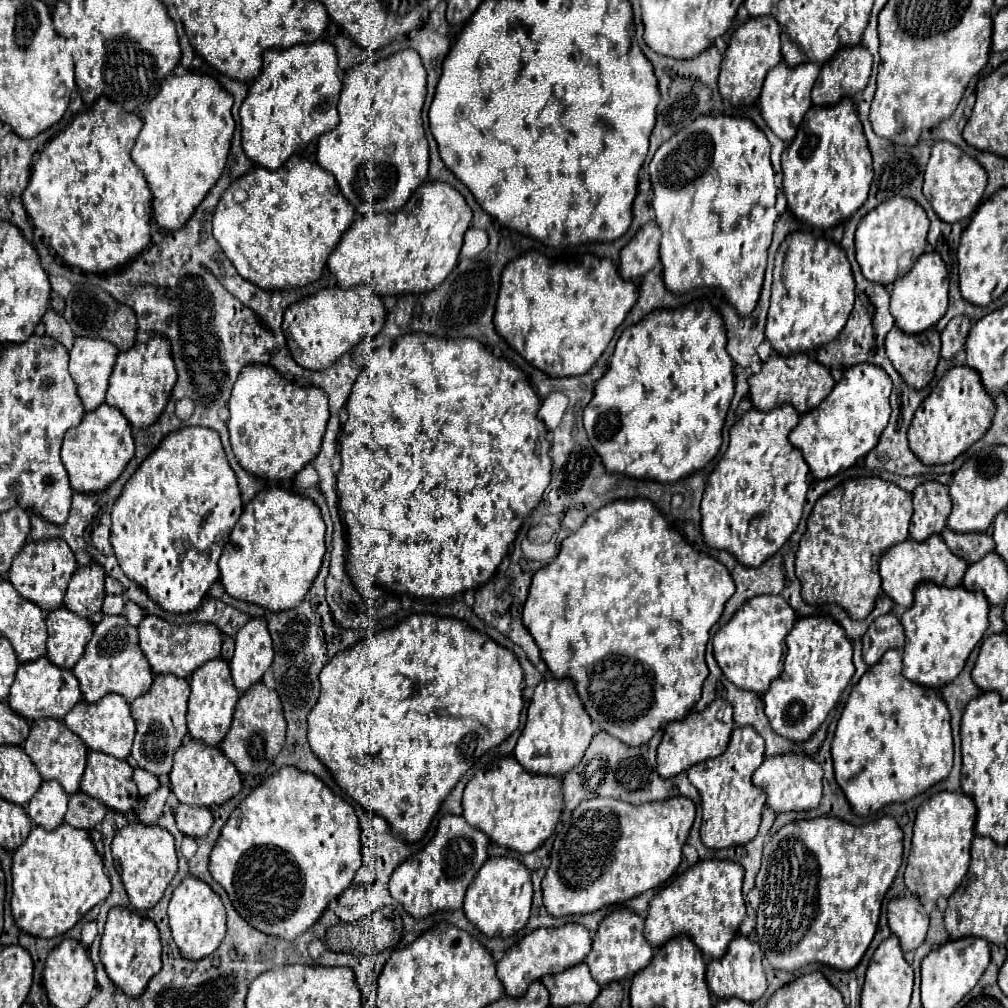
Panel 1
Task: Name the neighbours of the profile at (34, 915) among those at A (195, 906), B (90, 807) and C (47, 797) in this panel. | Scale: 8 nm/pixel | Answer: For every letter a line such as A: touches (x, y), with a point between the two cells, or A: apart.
A: apart
B: touches (75, 827)
C: touches (46, 828)

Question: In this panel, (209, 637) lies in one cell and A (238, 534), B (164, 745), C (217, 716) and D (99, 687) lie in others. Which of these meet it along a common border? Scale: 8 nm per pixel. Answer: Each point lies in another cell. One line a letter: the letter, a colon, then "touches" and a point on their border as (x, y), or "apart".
A: apart
B: touches (172, 674)
C: touches (202, 665)
D: touches (143, 653)

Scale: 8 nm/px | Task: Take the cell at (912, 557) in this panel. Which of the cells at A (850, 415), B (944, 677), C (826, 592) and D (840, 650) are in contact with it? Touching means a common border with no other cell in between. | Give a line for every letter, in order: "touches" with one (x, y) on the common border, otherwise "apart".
A: apart
B: touches (931, 582)
C: touches (879, 562)
D: apart

